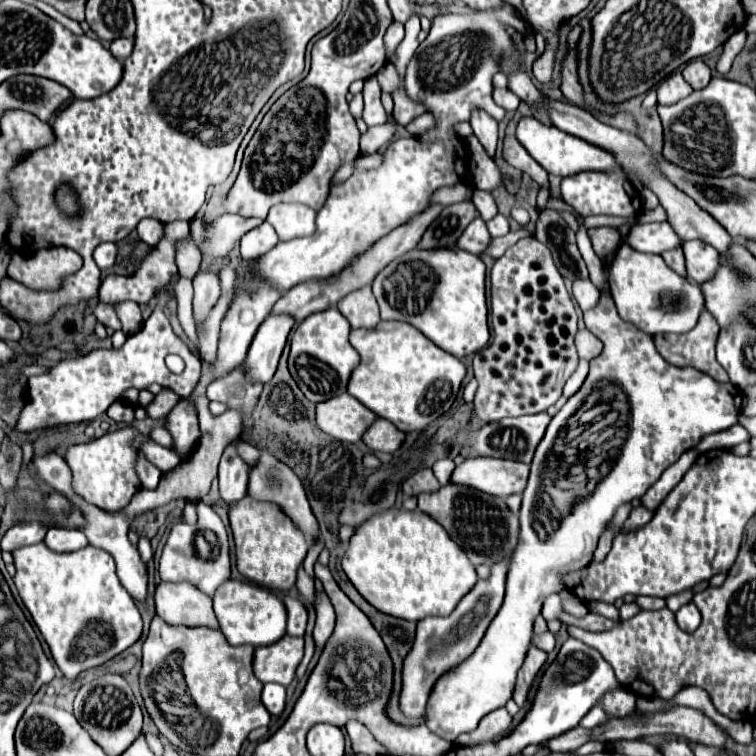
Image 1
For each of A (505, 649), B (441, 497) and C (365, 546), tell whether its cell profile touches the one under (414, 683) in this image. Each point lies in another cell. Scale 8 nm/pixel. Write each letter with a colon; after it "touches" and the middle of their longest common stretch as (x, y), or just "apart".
A: touches (477, 646)
B: touches (499, 561)
C: touches (455, 606)

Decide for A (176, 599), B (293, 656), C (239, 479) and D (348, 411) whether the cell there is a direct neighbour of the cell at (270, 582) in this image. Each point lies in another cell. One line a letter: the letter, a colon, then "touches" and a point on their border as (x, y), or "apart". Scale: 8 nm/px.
A: apart
B: apart
C: touches (238, 500)
D: apart

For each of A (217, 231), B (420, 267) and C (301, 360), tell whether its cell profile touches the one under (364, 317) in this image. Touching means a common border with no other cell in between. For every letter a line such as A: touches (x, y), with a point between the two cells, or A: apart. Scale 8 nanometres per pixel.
A: apart
B: touches (377, 302)
C: touches (343, 316)

